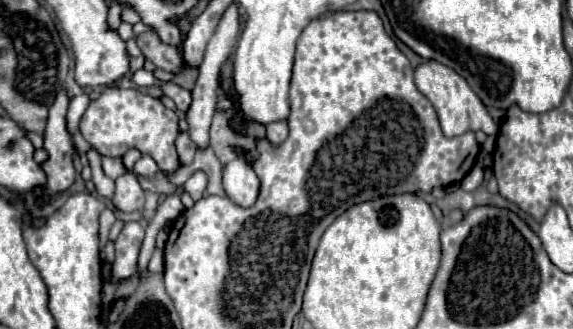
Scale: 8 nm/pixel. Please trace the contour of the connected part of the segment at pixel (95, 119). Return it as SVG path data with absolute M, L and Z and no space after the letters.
M119 86L105 88L101 96L89 104L87 112L81 118L79 130L101 156L123 156L127 150L137 148L141 150L141 154L151 156L165 174L181 166L177 150L173 146L179 134L177 114L173 110L167 110L161 100L151 98L139 90Z

